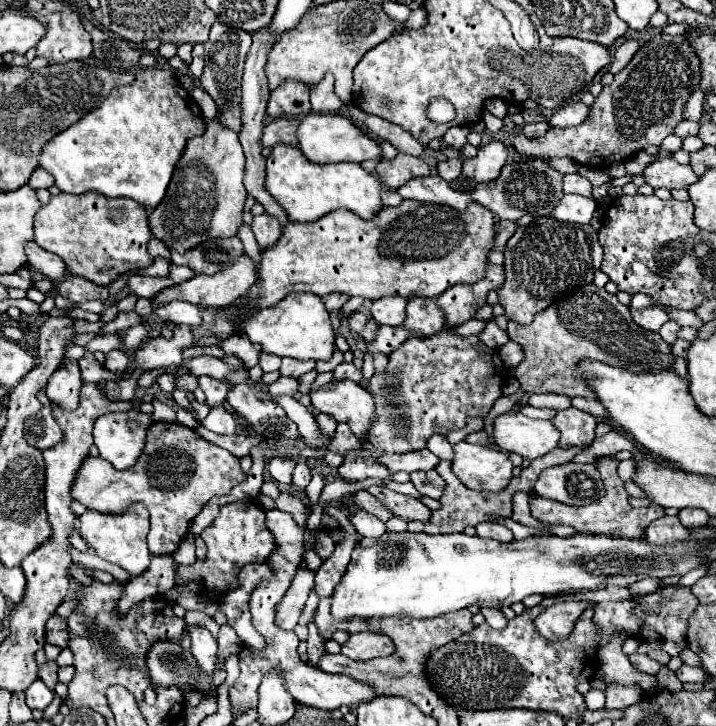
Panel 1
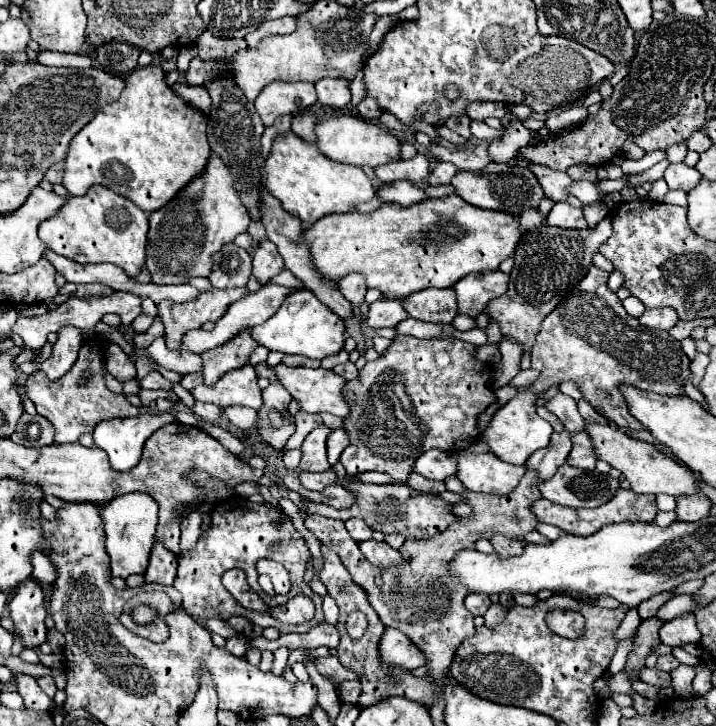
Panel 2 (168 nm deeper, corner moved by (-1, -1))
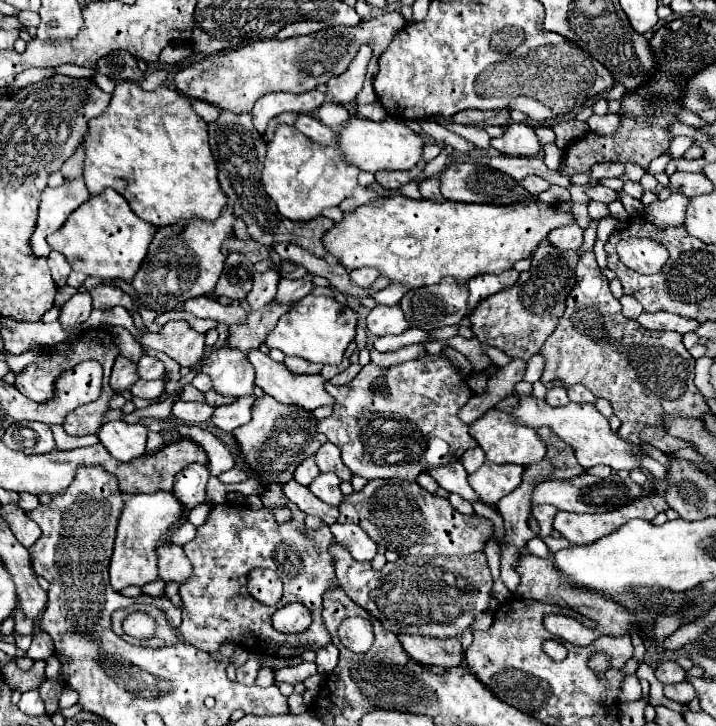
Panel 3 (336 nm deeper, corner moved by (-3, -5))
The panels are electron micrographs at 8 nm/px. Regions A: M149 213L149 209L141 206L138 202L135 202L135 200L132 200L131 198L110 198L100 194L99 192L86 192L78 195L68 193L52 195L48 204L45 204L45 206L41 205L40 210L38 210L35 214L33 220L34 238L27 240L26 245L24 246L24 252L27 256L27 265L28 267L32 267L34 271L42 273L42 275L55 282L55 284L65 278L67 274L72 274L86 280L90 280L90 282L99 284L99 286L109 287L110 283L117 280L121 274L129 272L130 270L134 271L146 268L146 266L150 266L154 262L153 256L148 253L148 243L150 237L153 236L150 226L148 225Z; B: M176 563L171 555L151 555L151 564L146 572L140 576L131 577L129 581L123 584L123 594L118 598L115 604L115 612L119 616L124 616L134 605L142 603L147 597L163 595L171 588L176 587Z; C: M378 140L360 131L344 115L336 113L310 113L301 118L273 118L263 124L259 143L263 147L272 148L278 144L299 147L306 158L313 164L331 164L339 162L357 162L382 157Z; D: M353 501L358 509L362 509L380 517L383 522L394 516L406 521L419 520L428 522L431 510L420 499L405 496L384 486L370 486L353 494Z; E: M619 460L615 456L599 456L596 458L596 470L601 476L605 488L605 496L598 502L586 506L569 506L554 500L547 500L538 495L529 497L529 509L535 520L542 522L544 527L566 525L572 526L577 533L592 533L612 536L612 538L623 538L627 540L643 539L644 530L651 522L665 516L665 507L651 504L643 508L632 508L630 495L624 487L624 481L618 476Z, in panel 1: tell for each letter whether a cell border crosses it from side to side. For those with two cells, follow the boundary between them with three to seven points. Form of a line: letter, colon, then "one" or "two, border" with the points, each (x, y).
A: two, border (32, 239), (44, 249), (55, 253), (63, 261), (68, 273)
B: one
C: two, border (299, 118), (298, 124), (294, 128), (295, 138), (299, 146)
D: two, border (367, 491), (376, 496), (393, 514)
E: one

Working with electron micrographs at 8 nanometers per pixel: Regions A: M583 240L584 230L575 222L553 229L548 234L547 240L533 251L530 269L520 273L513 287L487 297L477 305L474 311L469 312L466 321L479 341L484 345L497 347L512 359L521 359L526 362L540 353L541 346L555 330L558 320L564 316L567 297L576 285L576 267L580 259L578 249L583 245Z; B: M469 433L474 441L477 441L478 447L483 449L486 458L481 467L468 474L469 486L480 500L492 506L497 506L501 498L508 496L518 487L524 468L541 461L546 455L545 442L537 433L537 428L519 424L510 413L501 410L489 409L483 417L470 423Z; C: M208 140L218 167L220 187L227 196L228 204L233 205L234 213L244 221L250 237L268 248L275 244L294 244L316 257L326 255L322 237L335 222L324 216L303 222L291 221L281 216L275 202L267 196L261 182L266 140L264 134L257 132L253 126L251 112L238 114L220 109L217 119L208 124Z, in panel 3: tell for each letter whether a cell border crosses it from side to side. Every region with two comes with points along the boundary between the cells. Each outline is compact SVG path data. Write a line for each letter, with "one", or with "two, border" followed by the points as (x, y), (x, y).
A: two, border (547, 240), (557, 248), (577, 250)
B: two, border (486, 461), (516, 463), (523, 468)
C: one

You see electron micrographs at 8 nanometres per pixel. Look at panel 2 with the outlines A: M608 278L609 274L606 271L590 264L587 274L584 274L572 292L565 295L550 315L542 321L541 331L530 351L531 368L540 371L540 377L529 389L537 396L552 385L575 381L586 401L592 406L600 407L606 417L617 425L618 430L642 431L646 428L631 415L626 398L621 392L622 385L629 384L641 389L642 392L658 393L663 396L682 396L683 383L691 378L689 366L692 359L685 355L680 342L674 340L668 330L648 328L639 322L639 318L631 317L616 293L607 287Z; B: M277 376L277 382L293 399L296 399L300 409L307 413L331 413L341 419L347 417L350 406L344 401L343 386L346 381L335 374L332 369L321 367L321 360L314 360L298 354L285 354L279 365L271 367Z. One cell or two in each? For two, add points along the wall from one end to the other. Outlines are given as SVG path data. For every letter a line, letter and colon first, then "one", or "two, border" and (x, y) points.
A: one
B: two, border (282, 361), (291, 367), (320, 367)

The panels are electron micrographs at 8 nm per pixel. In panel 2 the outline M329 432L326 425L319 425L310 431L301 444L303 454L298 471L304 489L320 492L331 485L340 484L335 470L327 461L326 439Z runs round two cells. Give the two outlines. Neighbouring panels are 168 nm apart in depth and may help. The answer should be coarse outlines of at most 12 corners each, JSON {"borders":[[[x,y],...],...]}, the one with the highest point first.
{"borders":[[[319,425],[301,444],[300,472],[332,470],[326,439],[330,429]],[[335,470],[300,472],[300,483],[310,491],[340,484]]]}

